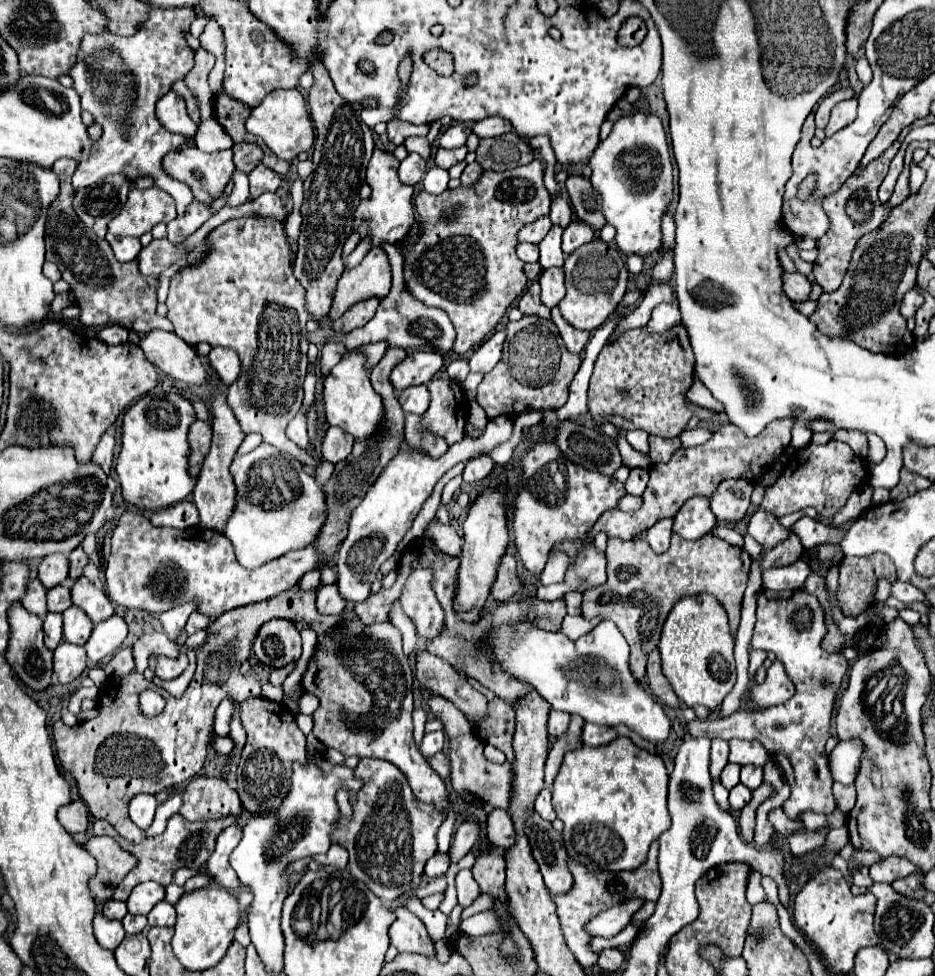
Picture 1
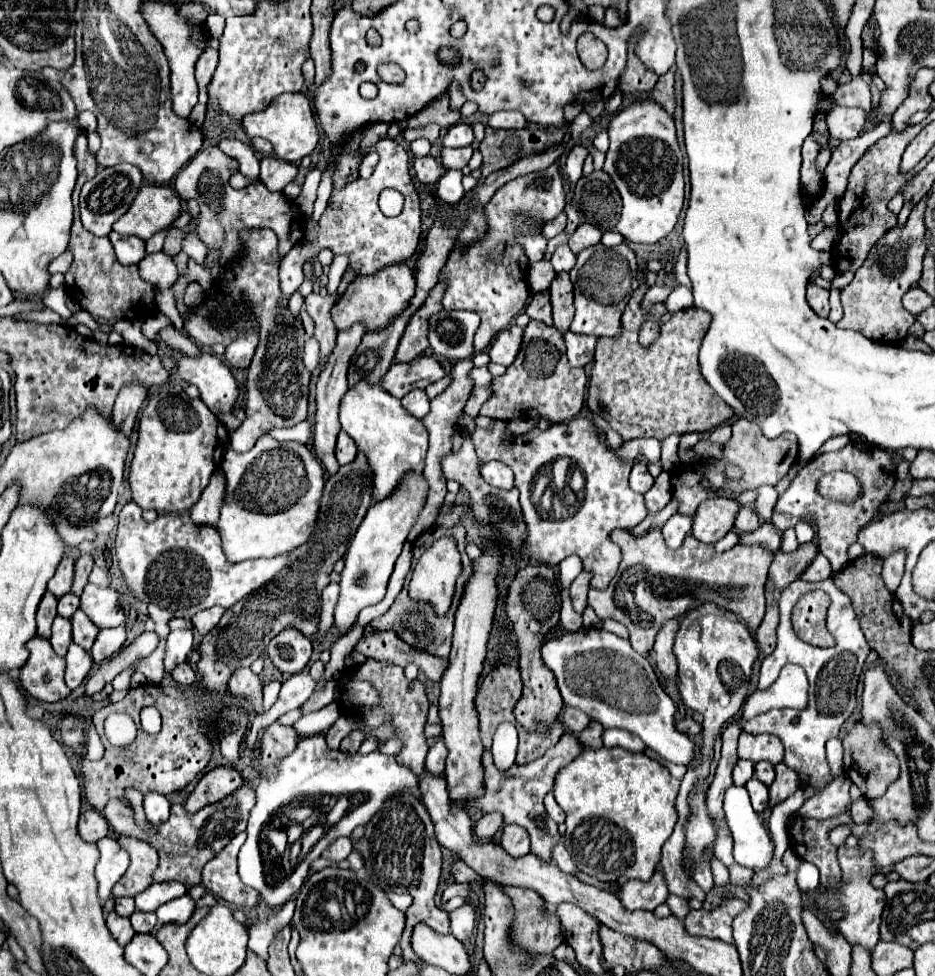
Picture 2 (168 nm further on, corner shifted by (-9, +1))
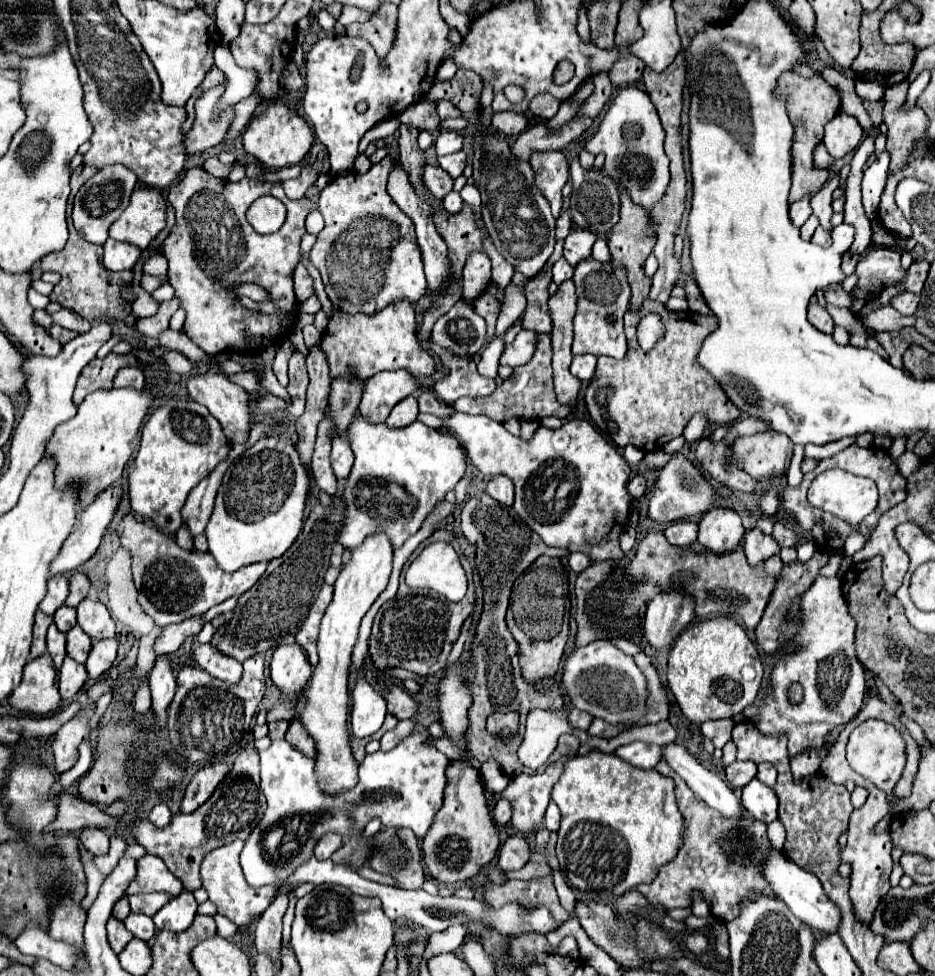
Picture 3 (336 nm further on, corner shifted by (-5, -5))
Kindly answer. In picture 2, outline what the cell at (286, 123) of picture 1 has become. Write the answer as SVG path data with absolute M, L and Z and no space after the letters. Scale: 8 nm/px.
M302 92L280 94L266 110L248 114L242 124L244 124L244 132L248 134L248 138L264 138L264 140L272 142L274 154L280 160L300 162L318 144L318 128L316 128L314 112L312 112L310 100Z

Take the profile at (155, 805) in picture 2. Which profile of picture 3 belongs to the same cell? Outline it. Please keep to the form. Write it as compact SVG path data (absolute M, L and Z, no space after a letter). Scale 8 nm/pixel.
M156 804L156 806L150 810L150 814L148 814L148 820L150 820L154 826L158 826L158 828L166 826L166 824L170 822L170 818L172 818L172 814L170 814L170 810L168 810L166 804Z

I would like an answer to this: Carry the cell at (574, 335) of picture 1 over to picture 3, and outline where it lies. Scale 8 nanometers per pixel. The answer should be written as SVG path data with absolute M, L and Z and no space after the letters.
M580 354L580 356L574 356L570 372L580 380L590 380L594 376L594 368L596 368L596 356L594 354Z

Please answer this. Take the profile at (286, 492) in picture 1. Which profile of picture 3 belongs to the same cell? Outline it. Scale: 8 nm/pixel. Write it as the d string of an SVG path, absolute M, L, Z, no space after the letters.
M264 436L236 460L222 480L212 518L206 526L208 550L224 572L282 556L298 538L310 494L310 472L302 466L294 444Z

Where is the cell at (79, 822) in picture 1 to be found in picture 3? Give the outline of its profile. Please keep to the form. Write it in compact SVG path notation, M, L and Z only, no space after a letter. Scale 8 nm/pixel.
M84 828L80 832L80 842L86 850L94 852L96 856L108 852L108 832L102 828Z

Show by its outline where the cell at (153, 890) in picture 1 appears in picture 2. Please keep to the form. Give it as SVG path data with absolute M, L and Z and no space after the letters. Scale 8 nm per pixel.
M154 882L140 894L136 894L136 910L140 912L154 912L158 906L180 898L186 894L186 886L180 882Z

